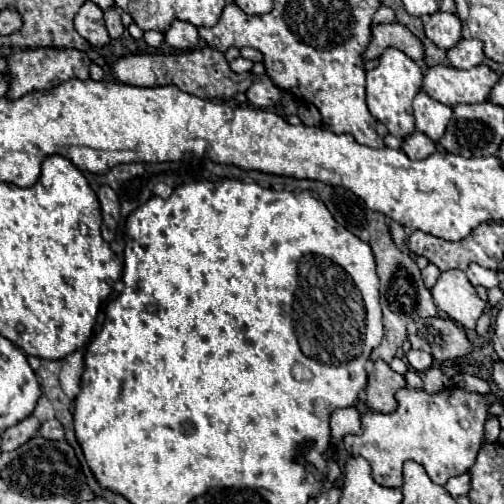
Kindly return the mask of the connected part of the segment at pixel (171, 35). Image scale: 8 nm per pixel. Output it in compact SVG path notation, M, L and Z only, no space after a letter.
M175 19L171 23L171 27L165 31L165 41L173 47L173 49L193 49L199 43L199 35L197 35L197 27L189 25L187 21L179 21Z

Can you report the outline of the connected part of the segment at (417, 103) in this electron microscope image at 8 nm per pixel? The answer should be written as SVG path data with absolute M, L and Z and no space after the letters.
M423 91L417 93L417 97L413 101L413 111L415 111L415 127L417 127L417 131L425 133L435 143L445 133L445 127L447 127L451 115L453 115L451 107L431 99Z

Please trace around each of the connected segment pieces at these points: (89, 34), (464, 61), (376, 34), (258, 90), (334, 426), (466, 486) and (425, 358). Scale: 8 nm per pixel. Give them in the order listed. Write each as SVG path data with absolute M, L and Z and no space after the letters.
M87 1L75 15L75 31L97 49L109 43L109 35L103 23L103 11L97 9L97 5L93 5L91 1Z
M461 39L447 51L447 59L455 69L471 69L483 61L483 45L477 39Z
M387 23L387 25L375 25L371 29L371 43L363 51L363 59L377 59L387 47L395 47L403 51L413 61L423 59L423 45L421 41L399 23Z
M263 73L253 79L253 85L247 89L247 99L255 107L267 109L269 105L275 105L281 101L281 89L277 89L273 81L269 81L269 77Z
M335 409L331 415L331 439L335 443L341 443L347 433L361 433L359 413L357 409Z
M469 471L463 475L449 479L447 485L445 485L445 489L447 489L453 497L467 496L470 489Z
M411 349L411 351L407 353L407 361L409 361L409 365L411 365L415 371L427 371L427 369L431 367L431 363L433 363L433 357L431 357L429 353L425 353L425 351L415 351L415 349Z

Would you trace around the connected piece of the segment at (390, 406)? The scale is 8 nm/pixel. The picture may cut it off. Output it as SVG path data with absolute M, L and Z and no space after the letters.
M375 361L375 369L367 381L367 405L379 413L391 413L397 405L393 393L405 387L403 375L395 373L385 361Z

